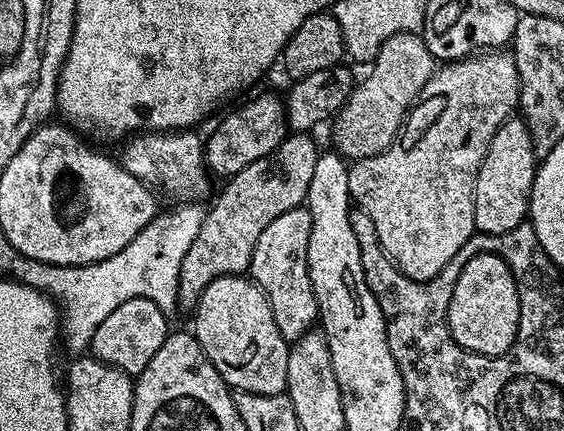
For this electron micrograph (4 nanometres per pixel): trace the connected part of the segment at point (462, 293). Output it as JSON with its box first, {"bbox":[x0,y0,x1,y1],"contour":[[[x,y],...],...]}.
{"bbox":[447,254,520,357],"contour":[[[479,254],[456,274],[447,325],[454,341],[467,352],[499,357],[511,349],[520,321],[520,299],[510,267],[499,254]]]}

